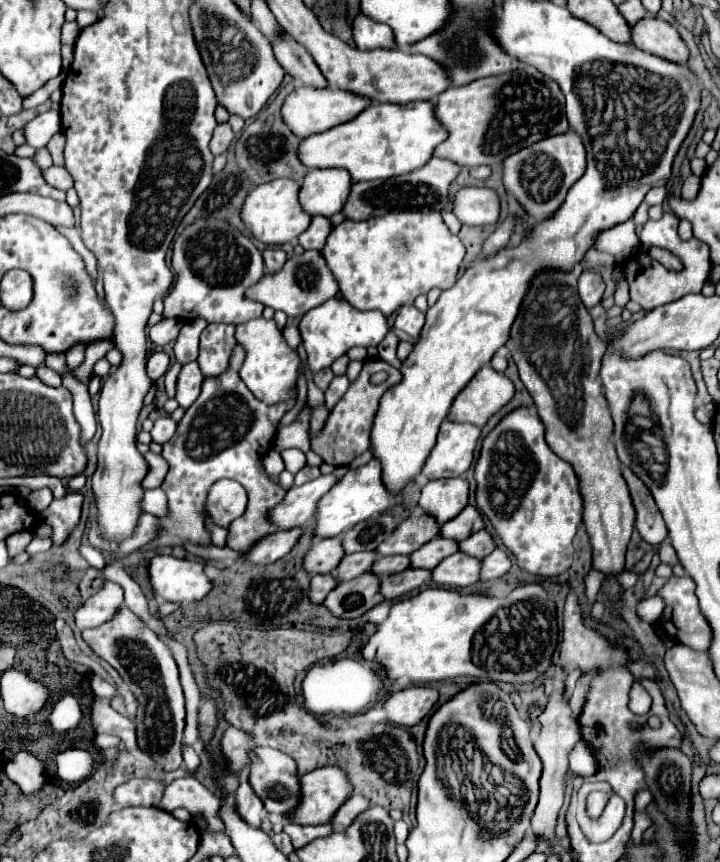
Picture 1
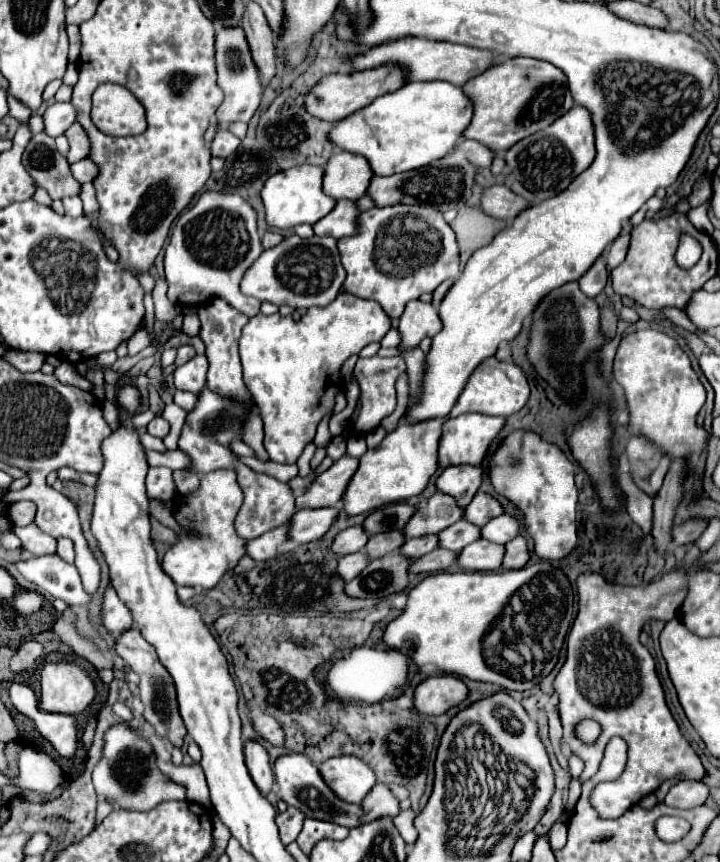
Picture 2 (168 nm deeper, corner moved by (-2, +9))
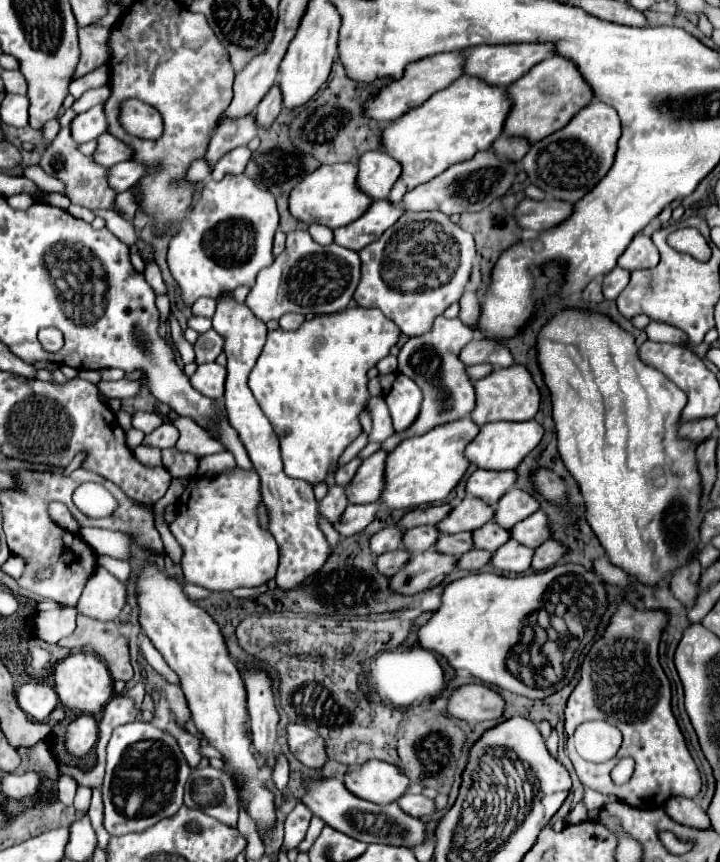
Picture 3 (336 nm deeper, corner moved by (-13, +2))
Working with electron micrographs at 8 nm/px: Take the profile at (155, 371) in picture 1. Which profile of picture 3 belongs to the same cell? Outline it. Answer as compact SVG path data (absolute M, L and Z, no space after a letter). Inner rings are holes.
M154 261L145 262L144 277L148 284L152 287L156 295L166 294L167 288L164 284L161 270Z

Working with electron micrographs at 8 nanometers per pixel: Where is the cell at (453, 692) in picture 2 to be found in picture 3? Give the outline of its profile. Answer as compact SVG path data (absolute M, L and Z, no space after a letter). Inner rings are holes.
M468 683L458 687L446 707L450 717L464 719L466 723L480 723L488 719L498 719L504 713L504 699L486 685Z

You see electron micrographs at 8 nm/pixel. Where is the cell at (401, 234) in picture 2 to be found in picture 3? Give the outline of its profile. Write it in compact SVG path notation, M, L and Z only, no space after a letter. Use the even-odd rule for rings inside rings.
M406 211L394 227L360 251L362 277L354 293L360 307L376 307L408 337L430 331L434 317L456 303L474 267L474 237L438 211Z

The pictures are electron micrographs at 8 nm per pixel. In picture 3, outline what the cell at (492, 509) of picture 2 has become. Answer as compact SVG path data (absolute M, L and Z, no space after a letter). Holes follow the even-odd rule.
M510 489L504 497L500 497L500 501L496 503L496 511L494 511L494 521L500 527L510 529L514 523L530 517L534 511L538 511L538 501L522 491L522 489Z

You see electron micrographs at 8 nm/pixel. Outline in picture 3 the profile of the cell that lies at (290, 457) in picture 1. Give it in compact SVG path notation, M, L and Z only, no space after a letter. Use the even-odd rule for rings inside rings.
M350 307L338 315L316 315L294 331L274 329L268 333L266 345L250 373L250 389L280 437L286 475L318 483L326 479L330 467L338 467L338 457L362 431L358 415L370 399L366 371L390 353L390 347L398 343L398 337L400 331L396 323L386 319L382 311L362 307Z

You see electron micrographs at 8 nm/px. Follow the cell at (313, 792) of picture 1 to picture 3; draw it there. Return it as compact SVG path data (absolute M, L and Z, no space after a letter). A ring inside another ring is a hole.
M366 761L360 769L350 769L344 775L344 785L356 797L370 803L392 803L404 795L408 777L402 769L384 761Z

